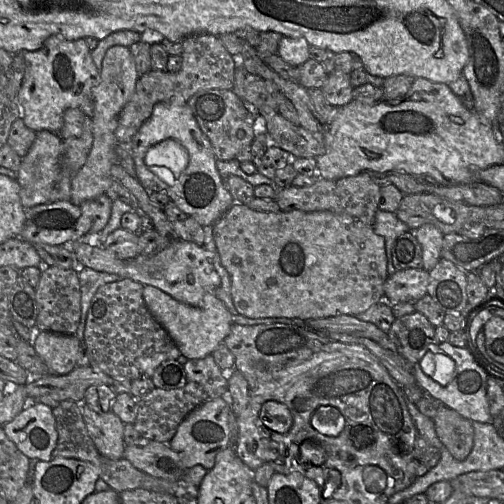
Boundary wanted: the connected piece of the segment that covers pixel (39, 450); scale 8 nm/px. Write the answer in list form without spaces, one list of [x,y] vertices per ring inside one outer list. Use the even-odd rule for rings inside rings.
[[[29,399],[25,409],[2,427],[8,438],[29,459],[50,461],[53,458],[58,432],[51,407]]]

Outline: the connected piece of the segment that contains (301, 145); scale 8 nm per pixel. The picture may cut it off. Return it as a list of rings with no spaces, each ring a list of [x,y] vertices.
[[[262,106],[257,113],[266,121],[271,144],[299,158],[317,158],[324,154],[325,146],[321,137],[289,122],[268,106]]]

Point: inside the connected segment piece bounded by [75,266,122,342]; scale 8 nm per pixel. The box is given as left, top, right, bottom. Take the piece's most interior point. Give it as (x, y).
(90, 279)

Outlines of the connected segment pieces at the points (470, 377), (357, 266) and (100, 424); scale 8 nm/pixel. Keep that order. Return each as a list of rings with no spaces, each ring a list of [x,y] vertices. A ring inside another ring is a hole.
[[[450,342],[430,344],[422,358],[413,364],[417,385],[425,395],[456,411],[471,422],[492,424],[487,397],[488,373],[479,359],[468,348]]]
[[[234,202],[212,229],[221,264],[231,278],[233,304],[240,315],[292,320],[356,316],[384,300],[384,285],[389,276],[385,239],[375,233],[372,225],[348,214],[299,210],[261,212]]]
[[[82,405],[82,416],[88,434],[97,450],[106,458],[124,458],[124,426],[122,420],[112,411],[98,413],[88,405]]]

